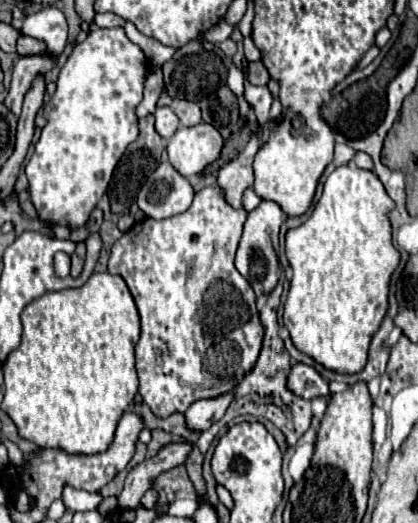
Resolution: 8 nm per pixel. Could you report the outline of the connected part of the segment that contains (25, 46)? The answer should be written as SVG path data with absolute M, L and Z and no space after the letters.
M21 35L17 41L17 53L19 55L45 54L46 51L45 43L33 37Z

